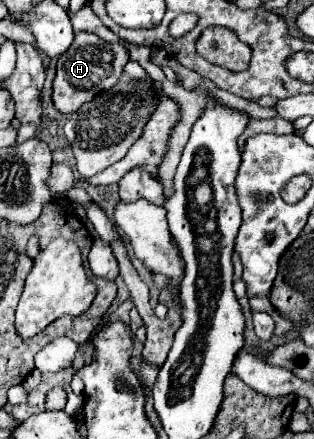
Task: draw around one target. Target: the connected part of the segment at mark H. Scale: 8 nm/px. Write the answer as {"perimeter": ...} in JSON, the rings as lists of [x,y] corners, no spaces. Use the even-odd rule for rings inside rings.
{"perimeter":[[[76,32],[72,46],[56,62],[56,78],[52,100],[62,114],[76,112],[84,102],[94,100],[100,92],[112,88],[118,82],[124,64],[128,62],[128,50],[120,44],[108,44],[96,34]]]}

